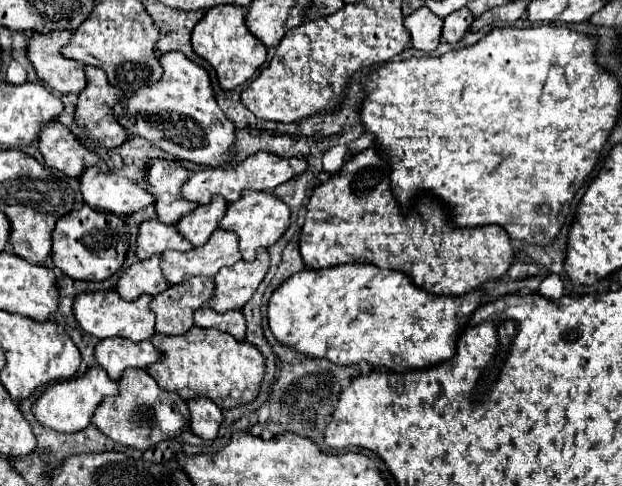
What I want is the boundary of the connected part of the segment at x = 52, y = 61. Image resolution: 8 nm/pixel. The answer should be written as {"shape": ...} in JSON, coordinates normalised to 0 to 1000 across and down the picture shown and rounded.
{"shape":[[[106,60],[80,68],[51,64],[42,93],[42,117],[61,163],[93,191],[129,191],[138,175],[135,134],[119,121],[106,121],[96,109],[96,97],[106,93],[113,76],[116,68]]]}

